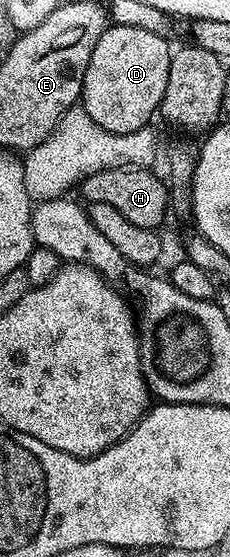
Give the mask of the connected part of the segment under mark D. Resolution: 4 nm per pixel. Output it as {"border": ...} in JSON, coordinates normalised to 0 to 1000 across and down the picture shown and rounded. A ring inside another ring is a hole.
{"border":[[[483,45],[470,47],[457,59],[439,59],[439,74],[422,74],[422,81],[404,81],[404,102],[387,102],[387,124],[370,124],[370,145],[361,147],[361,167],[352,172],[352,190],[370,196],[370,203],[387,203],[387,210],[404,210],[404,217],[422,217],[422,224],[439,224],[439,232],[474,232],[474,239],[578,239],[596,232],[643,226],[643,223],[661,219],[652,215],[657,212],[678,212],[700,181],[717,174],[717,153],[735,153],[735,110],[743,108],[743,101],[752,97],[752,84],[739,84],[726,75],[730,72],[713,68],[713,65],[687,63],[683,59],[648,59],[630,52],[578,52],[578,45],[526,45],[522,48]]]}

